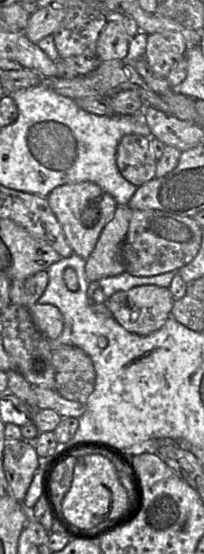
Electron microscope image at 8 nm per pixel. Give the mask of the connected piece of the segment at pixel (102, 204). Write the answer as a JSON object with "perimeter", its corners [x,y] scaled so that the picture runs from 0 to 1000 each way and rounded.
{"perimeter":[[[407,327],[275,338],[235,352],[230,361],[358,457],[426,469],[510,408],[554,394],[574,375],[564,359],[475,332]]]}

